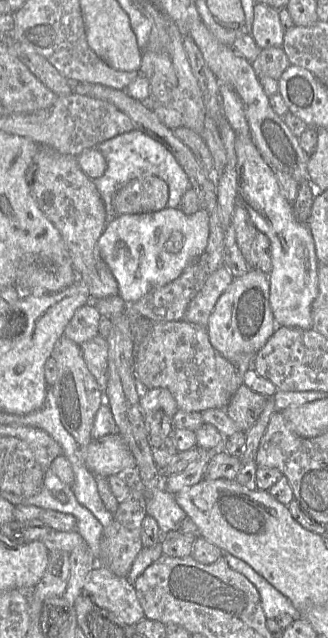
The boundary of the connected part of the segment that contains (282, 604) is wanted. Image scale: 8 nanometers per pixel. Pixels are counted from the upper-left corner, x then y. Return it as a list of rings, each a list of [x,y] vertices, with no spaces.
[[[223,552],[223,556],[231,569],[244,575],[256,587],[266,618],[275,620],[275,618],[281,614],[288,614],[294,620],[303,617],[286,596],[274,588],[249,564],[228,552]]]

